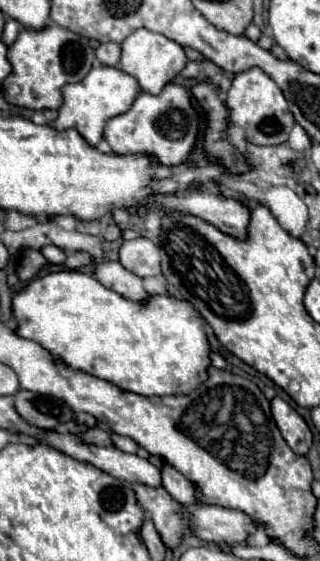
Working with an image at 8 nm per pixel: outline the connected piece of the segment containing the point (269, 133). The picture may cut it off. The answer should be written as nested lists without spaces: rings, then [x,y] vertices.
[[[259,67],[241,71],[233,77],[231,89],[227,91],[227,109],[233,123],[237,123],[241,129],[245,129],[245,137],[249,143],[255,145],[281,145],[289,139],[291,127],[293,127],[293,113],[289,111],[289,105],[277,87],[277,83],[263,73]]]

